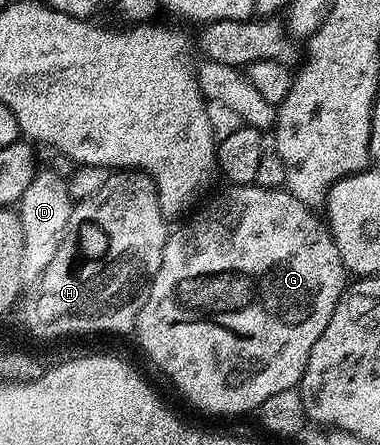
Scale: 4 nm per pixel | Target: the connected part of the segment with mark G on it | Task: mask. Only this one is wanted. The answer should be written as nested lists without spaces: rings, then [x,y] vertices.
[[[228,185],[225,188],[221,195],[214,196],[208,204],[205,202],[191,218],[177,226],[181,226],[177,231],[175,228],[169,234],[162,249],[162,265],[152,278],[146,305],[142,305],[136,318],[134,336],[140,342],[141,349],[152,358],[153,365],[198,410],[209,411],[212,415],[244,415],[247,411],[255,412],[260,408],[266,397],[293,390],[299,384],[306,369],[306,361],[310,361],[310,349],[314,349],[314,341],[322,337],[326,325],[330,325],[330,317],[334,317],[338,301],[344,296],[346,272],[338,257],[338,245],[334,245],[332,232],[322,222],[321,216],[319,219],[316,216],[319,214],[313,208],[298,201],[298,197],[294,197],[287,189],[266,189],[255,185]]]

